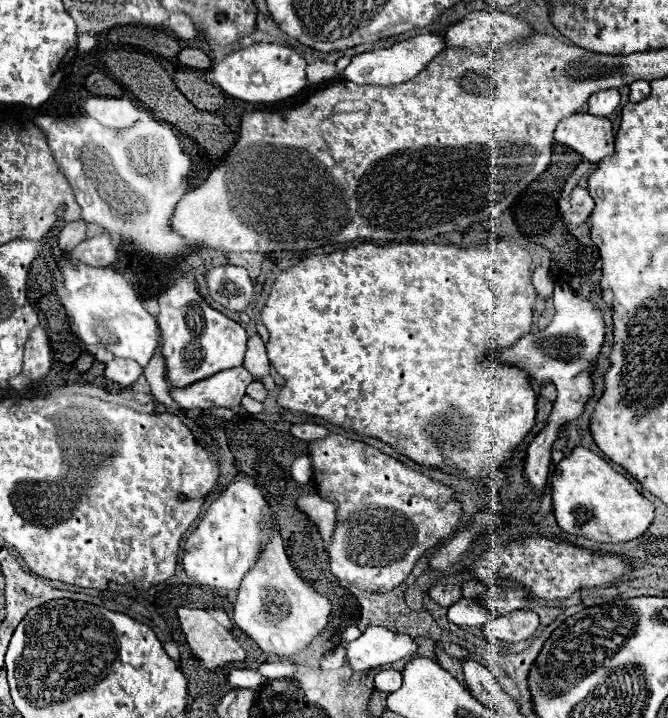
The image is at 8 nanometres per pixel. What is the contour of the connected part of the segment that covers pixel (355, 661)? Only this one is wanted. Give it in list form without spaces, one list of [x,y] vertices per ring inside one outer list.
[[[368,627],[356,641],[344,645],[346,663],[352,671],[366,671],[382,667],[418,653],[418,643],[402,633],[386,627]]]

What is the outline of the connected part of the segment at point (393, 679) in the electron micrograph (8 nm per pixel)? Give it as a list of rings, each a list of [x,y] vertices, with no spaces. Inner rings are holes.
[[[384,669],[375,676],[374,683],[376,690],[384,691],[384,693],[392,693],[392,691],[396,691],[398,687],[401,687],[401,671],[396,671],[396,669]]]

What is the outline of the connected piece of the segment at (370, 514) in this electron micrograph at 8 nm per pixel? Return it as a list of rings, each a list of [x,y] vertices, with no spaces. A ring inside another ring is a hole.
[[[330,433],[324,439],[308,445],[314,465],[314,481],[320,489],[320,497],[338,505],[338,525],[328,549],[330,571],[342,585],[354,585],[368,593],[390,593],[402,585],[416,561],[442,539],[446,539],[460,523],[462,503],[454,497],[454,489],[424,473],[408,467],[400,459],[394,459],[364,441]]]

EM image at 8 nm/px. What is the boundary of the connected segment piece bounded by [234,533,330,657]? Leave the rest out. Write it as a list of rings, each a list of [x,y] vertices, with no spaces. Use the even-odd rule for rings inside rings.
[[[280,533],[266,545],[254,569],[244,577],[236,603],[234,623],[262,649],[262,653],[292,657],[308,649],[306,641],[312,639],[326,627],[330,615],[330,601],[312,589],[292,567],[282,545]]]

